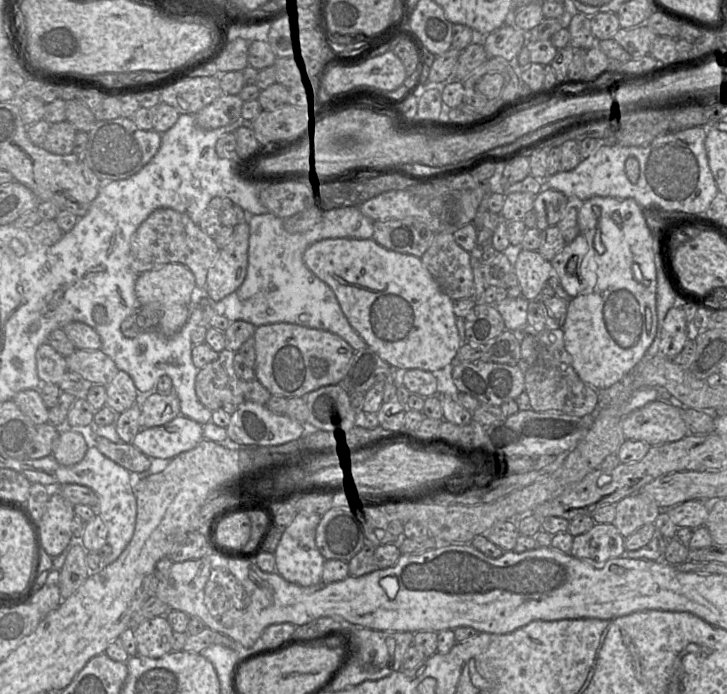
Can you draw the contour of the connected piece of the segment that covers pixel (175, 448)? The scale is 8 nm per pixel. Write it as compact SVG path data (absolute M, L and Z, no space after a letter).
M180 414L163 426L142 428L131 443L151 460L172 460L203 439L203 425Z

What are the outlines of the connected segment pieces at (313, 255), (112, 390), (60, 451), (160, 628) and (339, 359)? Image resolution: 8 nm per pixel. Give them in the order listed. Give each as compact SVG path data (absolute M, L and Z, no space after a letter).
M329 238L322 239L311 244L303 254L303 261L309 270L315 274L315 276L325 282L332 289L349 324L365 341L366 345L375 351L385 362L387 362L395 370L395 372L403 372L410 369L420 369L433 372L454 362L456 354L461 346L461 342L456 327L453 300L451 300L449 296L442 291L438 283L424 267L421 258L386 249L378 244L373 238Z
M120 370L106 385L106 395L106 406L117 414L130 409L142 398L129 374Z
M68 428L60 431L54 441L53 457L63 466L79 463L85 456L88 446L84 436L75 429Z
M165 616L148 619L135 626L138 655L160 658L173 649L174 631Z
M274 323L256 327L255 378L271 395L305 397L321 387L338 384L348 372L355 350L340 336L296 324Z

